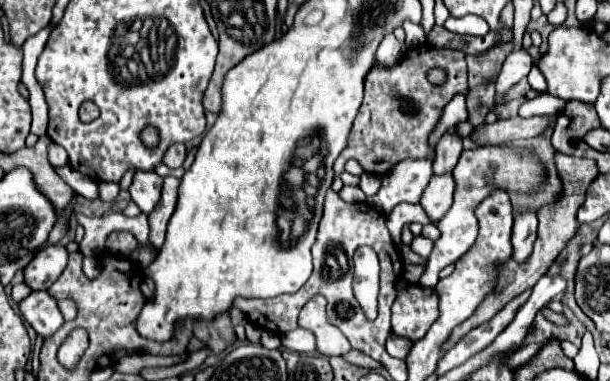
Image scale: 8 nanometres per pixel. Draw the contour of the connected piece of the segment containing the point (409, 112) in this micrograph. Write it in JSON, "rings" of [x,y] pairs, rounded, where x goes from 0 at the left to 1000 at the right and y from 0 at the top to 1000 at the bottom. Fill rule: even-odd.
{"rings":[[[695,113],[679,129],[666,129],[659,160],[646,176],[630,176],[616,160],[613,181],[607,181],[600,197],[593,286],[587,291],[587,307],[574,339],[567,391],[548,423],[548,454],[557,459],[570,417],[584,417],[600,454],[616,465],[633,459],[646,433],[652,433],[652,423],[662,417],[705,412],[705,423],[711,423],[711,391],[702,381],[702,360],[711,328],[718,328],[728,276],[751,239],[764,234],[764,160],[761,139],[748,129],[718,129]],[[705,176],[728,176],[734,186],[728,223],[718,228],[702,218],[698,181]]]}

